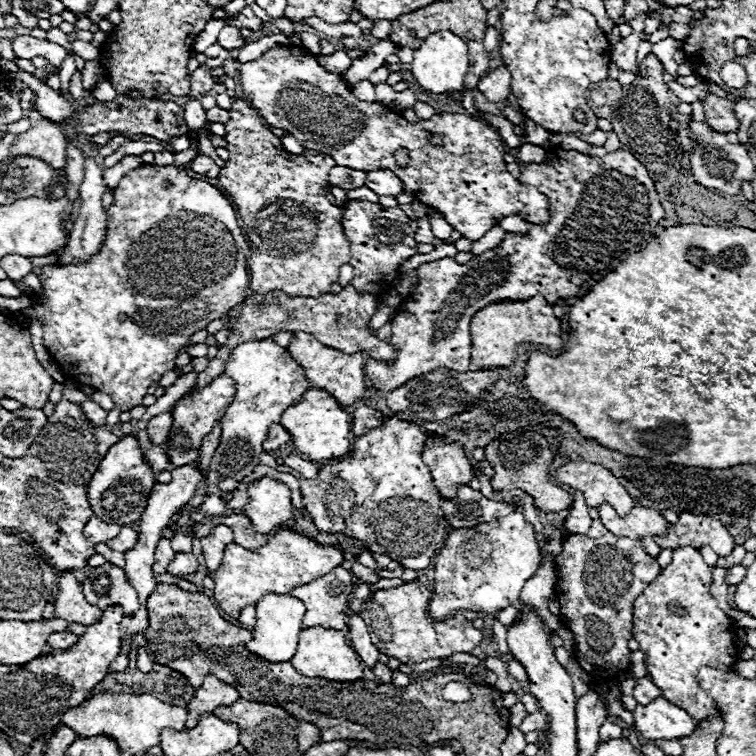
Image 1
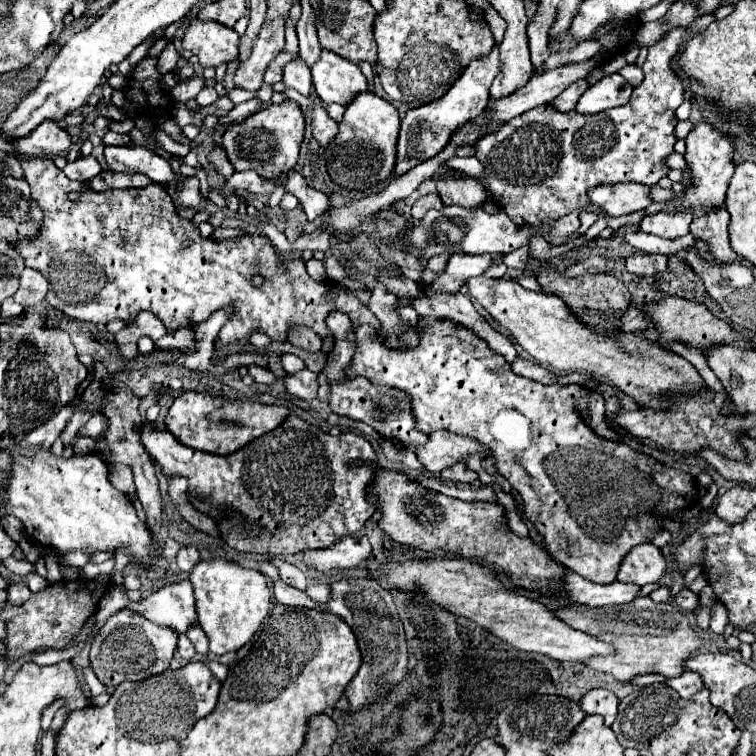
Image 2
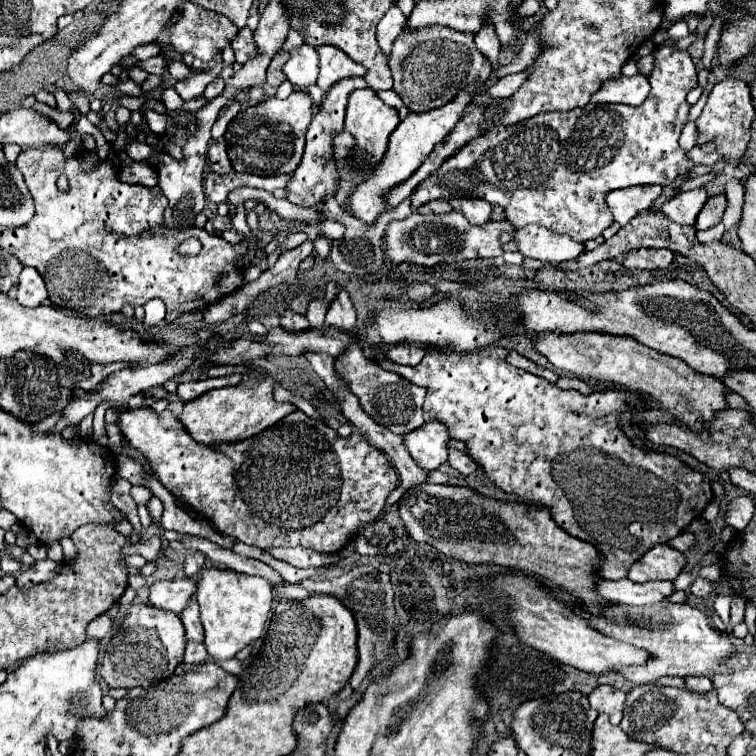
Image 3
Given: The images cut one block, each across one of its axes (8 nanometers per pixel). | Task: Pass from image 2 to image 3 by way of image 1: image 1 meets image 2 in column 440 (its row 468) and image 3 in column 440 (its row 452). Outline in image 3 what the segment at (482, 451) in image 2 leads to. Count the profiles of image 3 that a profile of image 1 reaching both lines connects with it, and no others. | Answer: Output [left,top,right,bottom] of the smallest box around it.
[404,422,448,470]

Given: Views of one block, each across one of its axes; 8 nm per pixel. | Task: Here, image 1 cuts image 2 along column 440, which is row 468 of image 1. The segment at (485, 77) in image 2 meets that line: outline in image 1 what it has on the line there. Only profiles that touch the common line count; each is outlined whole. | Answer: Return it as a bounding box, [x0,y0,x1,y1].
[88,436,154,526]

